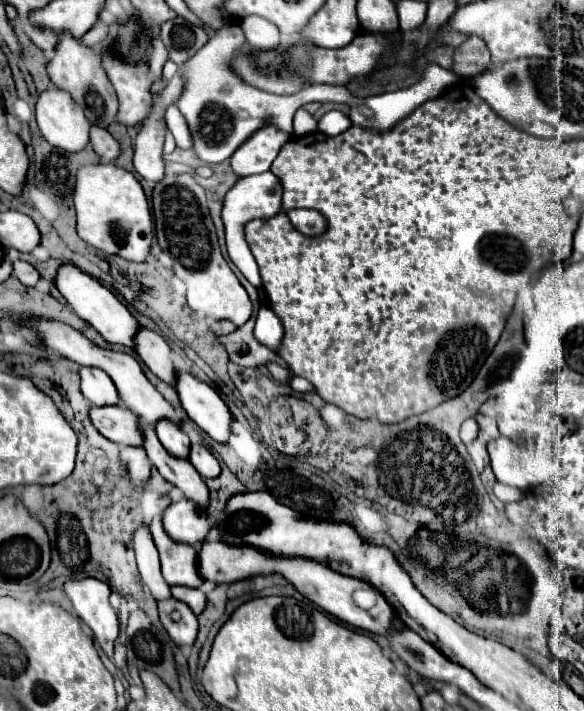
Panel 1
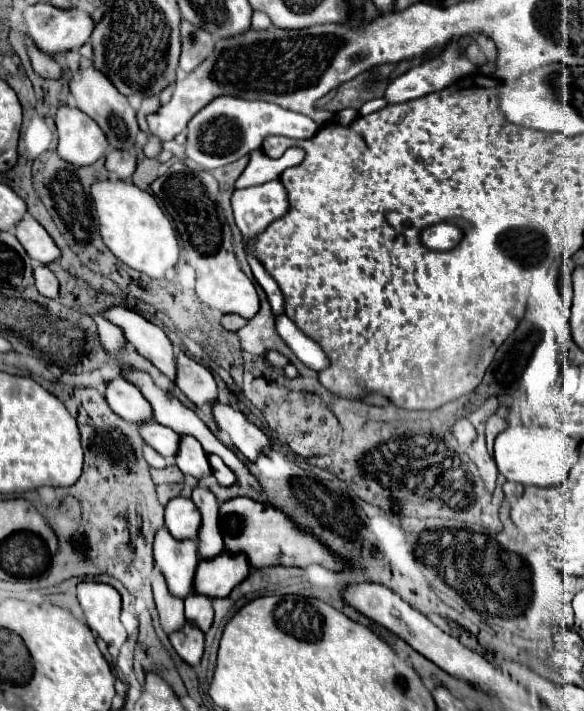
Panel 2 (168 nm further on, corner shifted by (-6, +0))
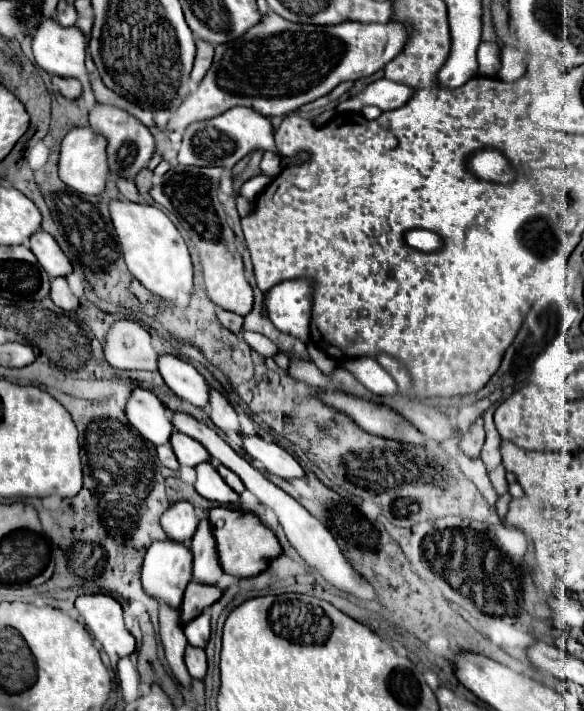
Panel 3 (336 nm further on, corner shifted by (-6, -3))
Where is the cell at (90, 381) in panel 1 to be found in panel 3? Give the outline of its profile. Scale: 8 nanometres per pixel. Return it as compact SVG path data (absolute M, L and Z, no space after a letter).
M136 388L126 404L128 422L152 444L162 446L170 442L172 422L170 410L162 404L162 400L144 388Z

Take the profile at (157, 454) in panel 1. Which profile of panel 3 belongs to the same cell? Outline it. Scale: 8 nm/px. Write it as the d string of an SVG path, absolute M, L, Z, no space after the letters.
M206 516L198 524L198 530L192 538L190 550L192 550L192 556L194 556L194 560L192 560L192 580L208 584L208 586L218 586L224 572L218 564L216 542L212 538L212 530L210 530Z

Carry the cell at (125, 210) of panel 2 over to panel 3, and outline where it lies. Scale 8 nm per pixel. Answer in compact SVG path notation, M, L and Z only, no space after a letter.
M126 200L110 202L110 214L128 270L142 282L146 290L168 302L176 302L178 294L192 296L194 268L192 268L190 252L176 226L170 222L170 218L154 206L134 204Z

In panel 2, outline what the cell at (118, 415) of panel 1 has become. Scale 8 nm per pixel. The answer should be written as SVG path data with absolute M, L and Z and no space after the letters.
M152 421L150 423L140 423L138 425L138 433L144 439L146 445L150 445L152 449L156 449L160 455L168 457L168 455L176 455L176 447L178 447L178 433L174 433L168 427L162 427L160 423Z

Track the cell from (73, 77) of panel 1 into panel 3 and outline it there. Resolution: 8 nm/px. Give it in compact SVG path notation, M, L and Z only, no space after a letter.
M96 104L94 110L90 112L90 128L108 140L108 168L114 178L134 180L136 174L142 168L146 168L148 160L154 156L154 150L156 150L154 136L140 120L136 120L126 110L120 110L108 104Z

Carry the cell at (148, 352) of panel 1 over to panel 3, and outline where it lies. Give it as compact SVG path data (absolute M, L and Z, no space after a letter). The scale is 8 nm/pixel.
M210 390L210 410L206 410L206 412L220 430L224 430L224 432L230 430L234 434L242 434L242 426L238 422L236 410L228 404L228 400L220 392Z

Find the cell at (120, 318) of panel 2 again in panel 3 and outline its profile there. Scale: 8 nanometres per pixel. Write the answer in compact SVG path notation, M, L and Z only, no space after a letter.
M162 354L158 360L158 368L160 368L164 382L170 386L170 390L178 398L182 398L198 408L208 406L210 386L204 380L204 376L190 362L184 362L176 356Z

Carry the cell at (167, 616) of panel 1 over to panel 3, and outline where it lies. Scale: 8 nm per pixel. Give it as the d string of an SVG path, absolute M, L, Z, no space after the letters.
M188 646L188 648L186 648L186 666L188 666L188 672L190 672L192 678L204 680L206 670L208 670L204 650L198 650L198 648L194 648L194 646Z

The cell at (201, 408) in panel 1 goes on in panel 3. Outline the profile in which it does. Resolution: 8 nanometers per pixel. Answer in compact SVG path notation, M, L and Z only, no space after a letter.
M242 436L242 440L244 440L246 454L250 454L252 460L256 460L270 474L276 474L284 480L304 478L302 466L280 446L270 444L258 436Z

